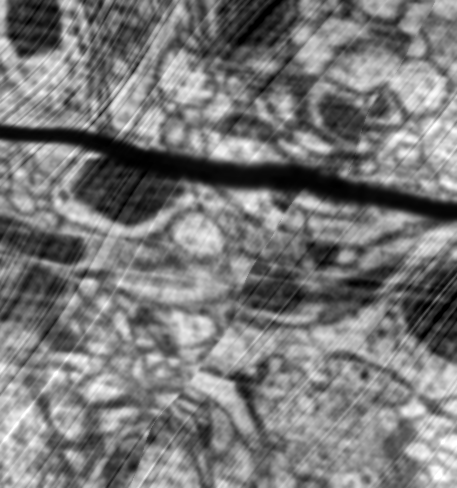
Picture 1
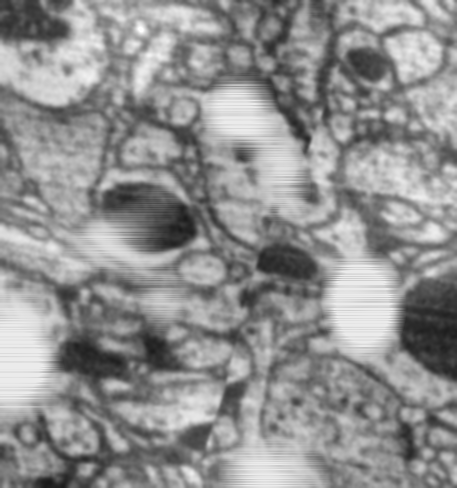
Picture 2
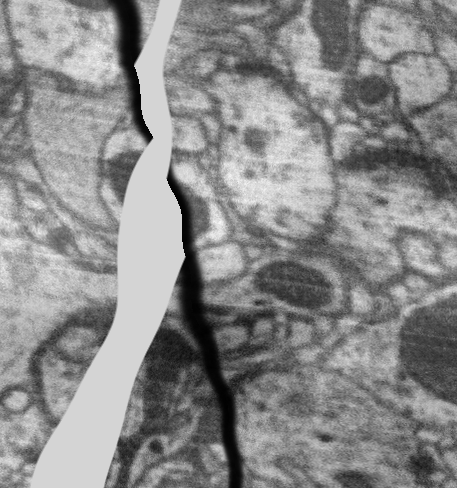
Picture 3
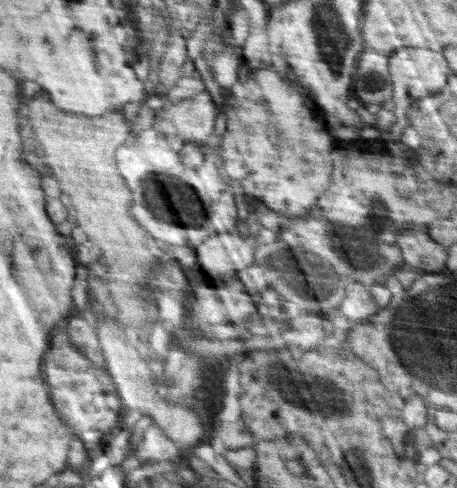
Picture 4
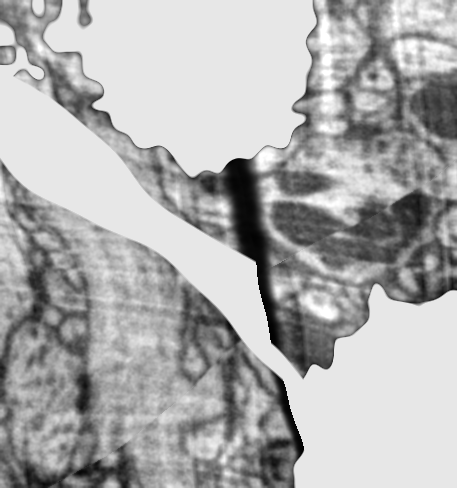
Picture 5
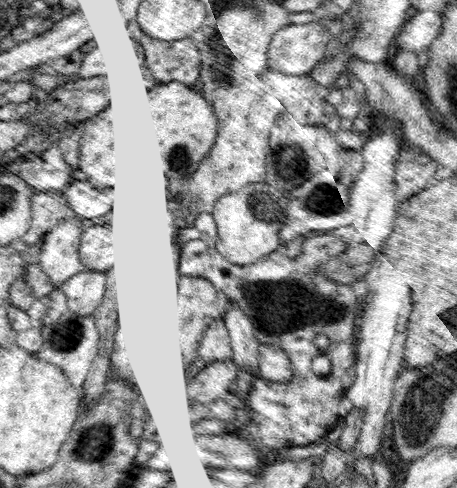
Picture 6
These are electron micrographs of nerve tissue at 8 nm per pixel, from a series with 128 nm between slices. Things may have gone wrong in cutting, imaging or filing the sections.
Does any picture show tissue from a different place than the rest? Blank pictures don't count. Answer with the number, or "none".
6

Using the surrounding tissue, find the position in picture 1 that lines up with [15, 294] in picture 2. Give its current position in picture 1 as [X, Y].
[12, 273]

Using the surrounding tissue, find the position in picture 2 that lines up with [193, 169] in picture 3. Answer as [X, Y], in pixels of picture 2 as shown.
[177, 176]

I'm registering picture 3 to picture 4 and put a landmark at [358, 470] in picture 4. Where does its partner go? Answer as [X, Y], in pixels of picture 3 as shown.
[365, 477]

